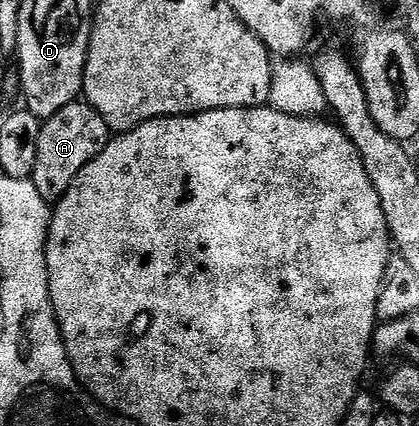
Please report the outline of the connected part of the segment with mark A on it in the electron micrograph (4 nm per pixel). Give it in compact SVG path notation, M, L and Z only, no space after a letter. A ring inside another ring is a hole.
M78 101L67 105L63 109L59 109L59 113L55 113L55 117L44 120L39 133L39 154L35 157L32 178L35 189L39 189L39 197L46 199L50 205L56 204L57 200L65 196L67 189L71 189L75 177L79 177L81 170L91 161L95 161L95 157L99 157L99 153L103 153L110 138L111 132L107 121L103 121L103 117L99 117L97 110L88 101Z

